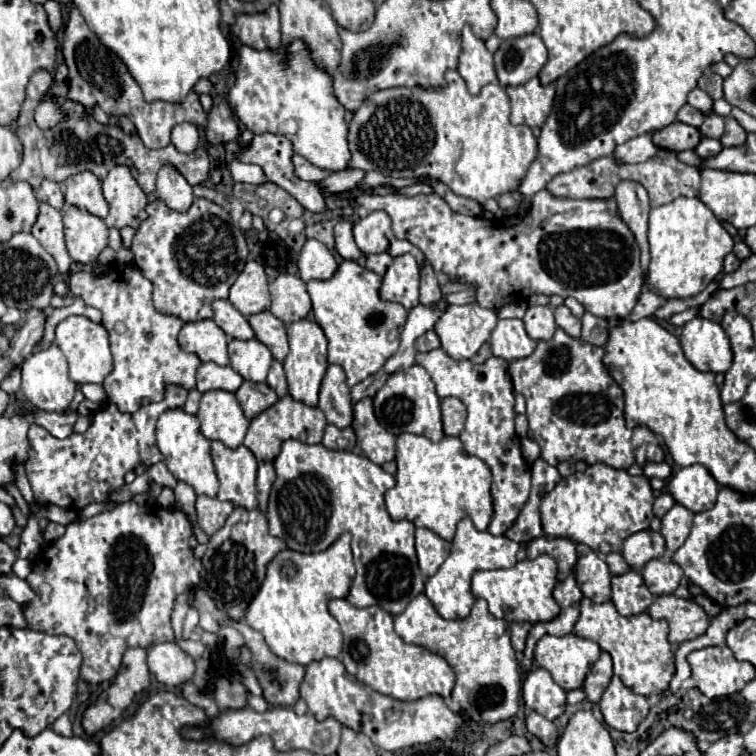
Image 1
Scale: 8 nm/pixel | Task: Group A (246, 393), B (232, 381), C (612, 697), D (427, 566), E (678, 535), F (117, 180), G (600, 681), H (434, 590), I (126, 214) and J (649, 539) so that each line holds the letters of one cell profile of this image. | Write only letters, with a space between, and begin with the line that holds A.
A
B
C
D
E
F I
G
H
J

